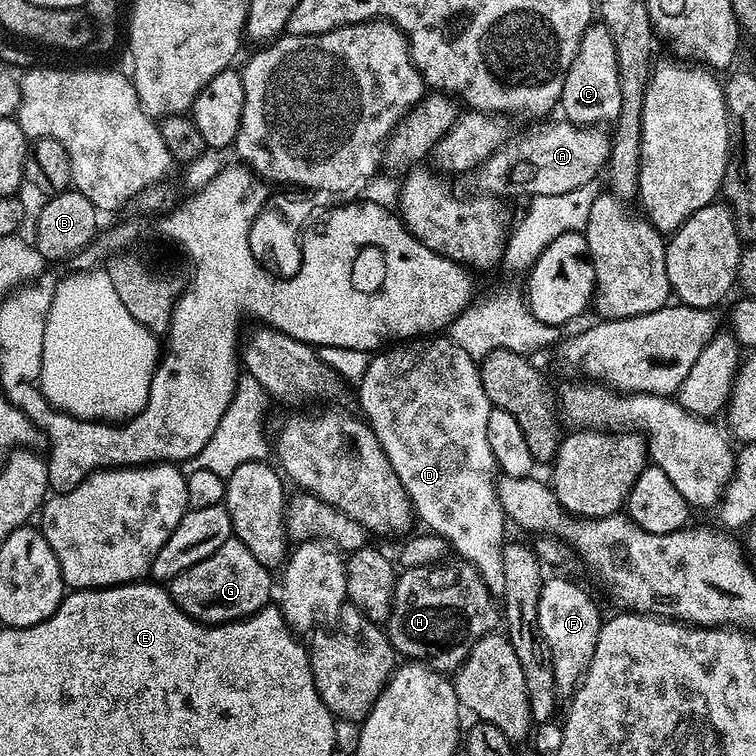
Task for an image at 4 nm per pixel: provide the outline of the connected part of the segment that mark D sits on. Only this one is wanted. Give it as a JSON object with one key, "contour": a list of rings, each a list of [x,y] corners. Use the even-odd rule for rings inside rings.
{"contour":[[[431,336],[417,338],[406,343],[389,347],[392,348],[386,352],[381,351],[375,353],[368,361],[366,374],[359,380],[358,400],[360,408],[364,412],[363,417],[365,421],[374,430],[375,437],[378,438],[379,444],[383,448],[383,452],[387,458],[390,459],[390,464],[394,468],[394,472],[398,475],[398,480],[402,482],[403,489],[406,490],[407,496],[411,500],[412,509],[415,517],[420,519],[429,527],[427,528],[431,533],[443,537],[447,545],[459,555],[457,556],[461,561],[468,563],[482,576],[486,588],[494,598],[503,597],[506,588],[505,576],[505,560],[504,549],[506,547],[506,539],[504,540],[504,532],[506,526],[508,527],[508,519],[502,510],[501,500],[498,498],[496,490],[496,458],[492,454],[492,449],[489,445],[487,437],[488,418],[493,410],[489,398],[486,397],[486,392],[482,387],[482,380],[480,376],[479,365],[466,350],[458,346],[451,337],[448,336]]]}

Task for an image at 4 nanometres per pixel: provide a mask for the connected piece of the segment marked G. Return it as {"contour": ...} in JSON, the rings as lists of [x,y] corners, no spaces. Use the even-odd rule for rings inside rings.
{"contour":[[[238,539],[222,542],[210,558],[182,570],[170,582],[172,601],[190,618],[200,624],[230,624],[269,607],[274,596],[274,576]]]}

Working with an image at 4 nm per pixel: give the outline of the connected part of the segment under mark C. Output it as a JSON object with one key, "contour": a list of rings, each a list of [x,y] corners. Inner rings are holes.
{"contour":[[[593,22],[584,33],[584,41],[580,44],[578,54],[566,74],[566,82],[562,86],[562,94],[558,105],[563,119],[581,126],[600,126],[607,122],[615,122],[622,110],[622,90],[618,86],[618,58],[614,50],[614,38],[610,38],[610,30],[599,22]]]}

